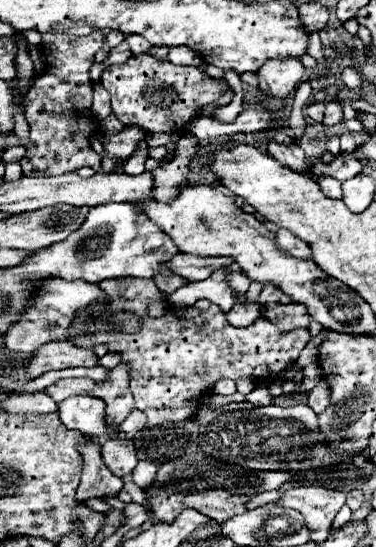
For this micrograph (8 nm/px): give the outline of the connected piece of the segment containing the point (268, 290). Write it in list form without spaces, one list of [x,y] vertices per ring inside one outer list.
[[[266,283],[262,287],[259,303],[263,301],[265,305],[269,305],[269,303],[271,303],[271,299],[275,299],[275,303],[277,303],[277,301],[281,299],[281,295],[283,295],[283,293],[281,293],[281,290],[279,288],[275,287],[271,283]]]

